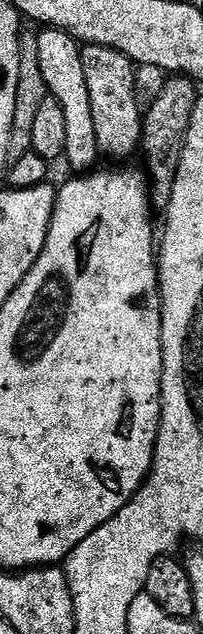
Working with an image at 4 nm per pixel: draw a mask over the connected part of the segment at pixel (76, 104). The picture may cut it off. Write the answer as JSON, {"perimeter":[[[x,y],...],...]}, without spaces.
{"perimeter":[[[44,27],[38,33],[38,63],[42,66],[42,79],[46,79],[51,97],[58,99],[66,118],[66,151],[63,160],[76,175],[84,175],[97,168],[96,160],[102,154],[98,135],[94,132],[94,119],[90,108],[90,94],[86,87],[86,71],[82,71],[82,45],[66,31]]]}

